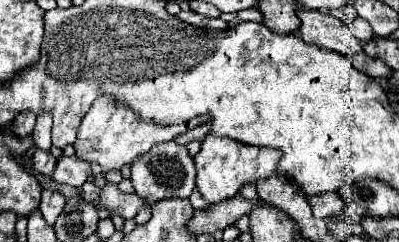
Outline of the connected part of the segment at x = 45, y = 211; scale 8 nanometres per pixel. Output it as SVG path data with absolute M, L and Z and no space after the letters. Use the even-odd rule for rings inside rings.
M44 189L42 191L42 201L40 201L40 213L46 219L48 225L54 225L56 217L62 213L64 209L64 197L58 191L52 189Z

